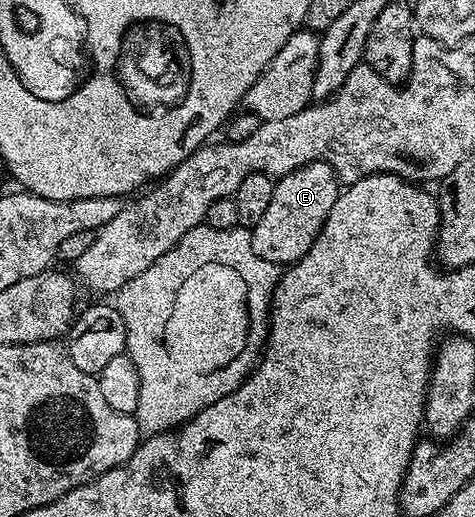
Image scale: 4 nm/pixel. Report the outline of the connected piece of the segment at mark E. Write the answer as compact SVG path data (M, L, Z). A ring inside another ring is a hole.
M313 161L274 182L272 199L260 223L252 227L250 246L260 259L279 267L289 267L299 261L320 235L340 192L340 182L334 169L323 161Z

